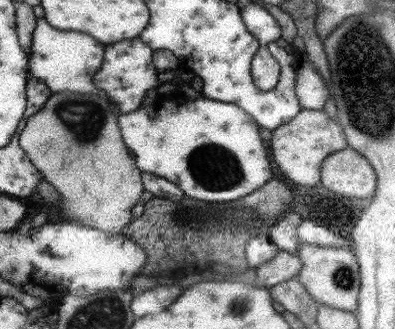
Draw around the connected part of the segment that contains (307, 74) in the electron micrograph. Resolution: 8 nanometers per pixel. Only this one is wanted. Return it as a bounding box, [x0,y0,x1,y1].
[295,54,331,110]

